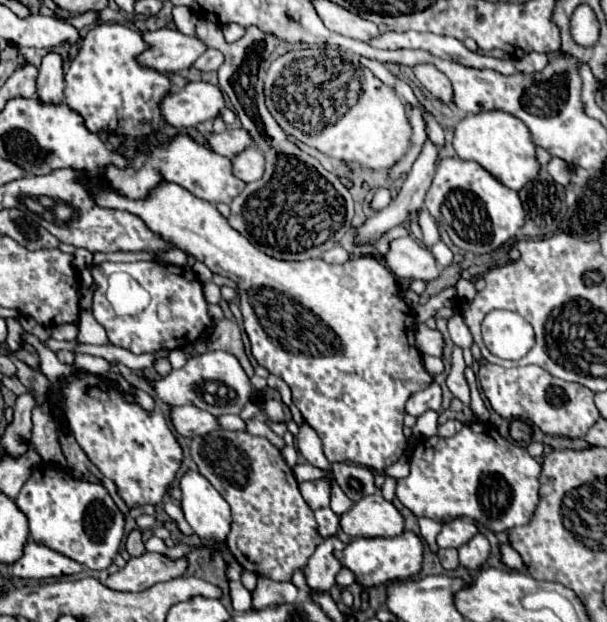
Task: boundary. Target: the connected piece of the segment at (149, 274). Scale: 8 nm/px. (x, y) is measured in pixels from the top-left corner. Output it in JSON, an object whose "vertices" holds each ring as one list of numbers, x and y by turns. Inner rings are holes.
{"vertices":[[135,261,135,263,101,263,97,267,91,267,93,279,99,285,99,289,93,295,93,315,95,319,105,327,109,343,115,347,123,347,135,355,141,353,153,353,153,351,171,351,171,349,183,349,191,345,205,329,213,325,209,313,207,313,207,301,203,297,203,285,189,267,179,265,167,265,157,261],[117,271,129,273,145,291,151,295,151,303,139,313,139,315,117,315,107,301,107,285,109,277],[167,305,171,311,171,319,161,321,157,315,157,307]]}

